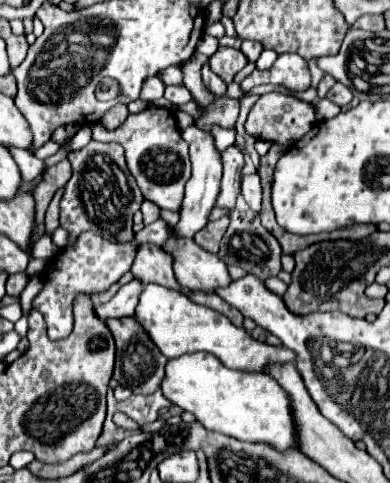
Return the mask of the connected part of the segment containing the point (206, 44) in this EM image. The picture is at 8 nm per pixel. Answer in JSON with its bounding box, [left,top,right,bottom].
[196,34,218,57]

